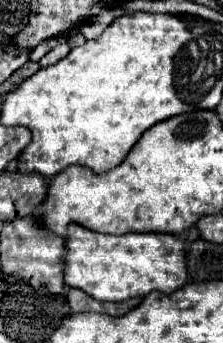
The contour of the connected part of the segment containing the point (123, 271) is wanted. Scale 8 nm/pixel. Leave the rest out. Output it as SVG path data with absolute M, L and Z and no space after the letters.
M70 224L64 246L64 282L102 302L122 302L126 298L146 296L152 290L172 294L186 284L184 246L172 234L100 234L80 224Z

